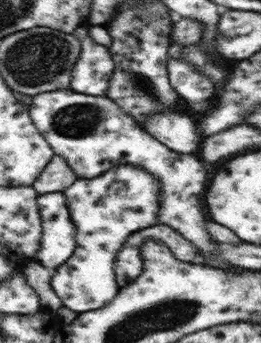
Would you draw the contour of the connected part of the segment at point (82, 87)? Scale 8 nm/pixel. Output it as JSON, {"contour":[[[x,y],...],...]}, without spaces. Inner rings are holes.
{"contour":[[[77,27],[73,31],[73,37],[80,41],[81,51],[75,65],[70,79],[70,88],[77,93],[84,95],[91,95],[95,97],[106,96],[107,88],[113,71],[115,71],[115,64],[113,63],[113,55],[108,50],[108,47],[97,43],[90,35],[87,27]]]}

